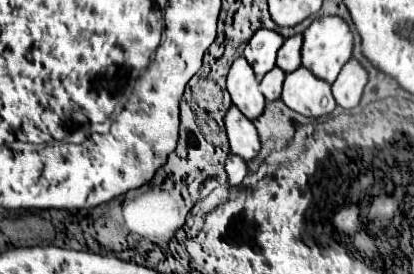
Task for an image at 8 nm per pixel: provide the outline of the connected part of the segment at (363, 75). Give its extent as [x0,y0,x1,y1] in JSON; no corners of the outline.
[331,59,367,109]

